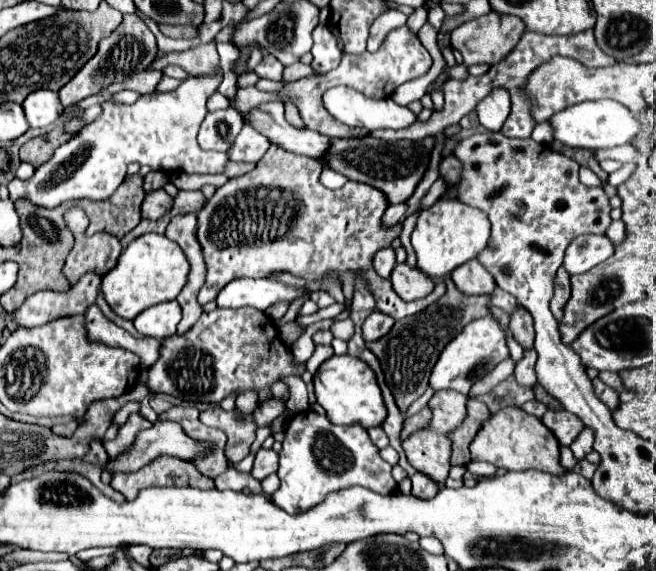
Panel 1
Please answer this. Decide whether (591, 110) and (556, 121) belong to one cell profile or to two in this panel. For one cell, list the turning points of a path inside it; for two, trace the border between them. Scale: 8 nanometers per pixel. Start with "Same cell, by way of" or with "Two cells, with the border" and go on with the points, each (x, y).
Same cell, by way of (573, 118)

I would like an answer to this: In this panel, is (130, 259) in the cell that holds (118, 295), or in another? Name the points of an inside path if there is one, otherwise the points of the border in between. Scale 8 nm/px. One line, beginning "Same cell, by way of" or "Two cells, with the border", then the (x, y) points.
Same cell, by way of (122, 293)

